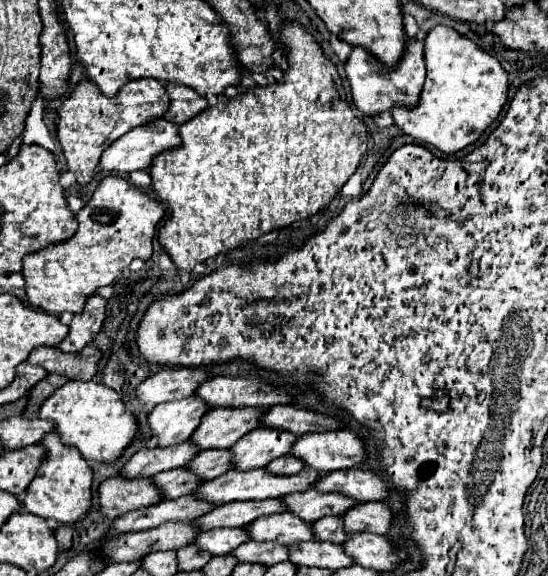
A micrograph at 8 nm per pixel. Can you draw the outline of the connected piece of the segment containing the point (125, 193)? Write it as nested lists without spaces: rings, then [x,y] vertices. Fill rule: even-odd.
[[[107,176],[97,186],[91,202],[77,212],[79,230],[65,244],[49,246],[41,254],[25,256],[23,278],[31,306],[49,314],[81,314],[87,298],[97,288],[113,284],[135,260],[149,260],[153,254],[153,236],[165,218],[165,206],[143,194],[121,176]]]

